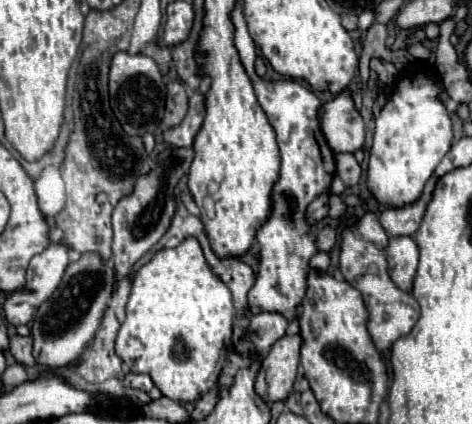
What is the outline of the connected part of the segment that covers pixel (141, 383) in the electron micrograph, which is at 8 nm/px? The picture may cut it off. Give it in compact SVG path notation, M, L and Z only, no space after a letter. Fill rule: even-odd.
M126 374L124 384L128 384L130 388L136 388L136 390L144 390L144 392L150 392L154 386L150 376L146 376L146 374Z

